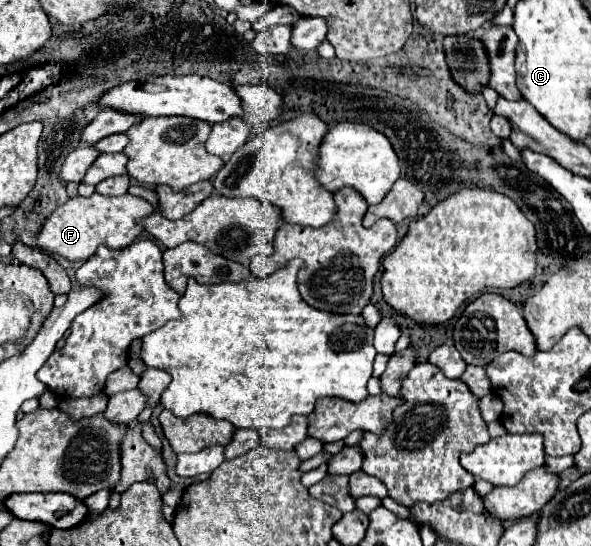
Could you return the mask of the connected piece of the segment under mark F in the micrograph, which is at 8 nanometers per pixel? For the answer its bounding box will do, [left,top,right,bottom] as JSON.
[37,194,153,260]

